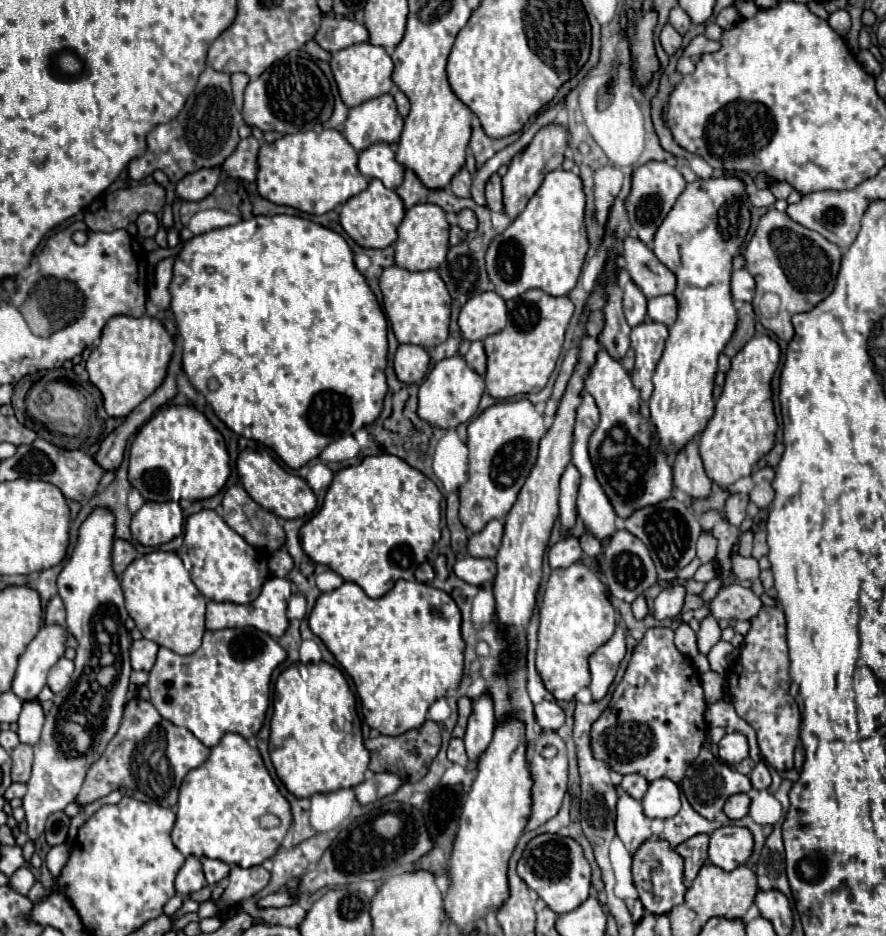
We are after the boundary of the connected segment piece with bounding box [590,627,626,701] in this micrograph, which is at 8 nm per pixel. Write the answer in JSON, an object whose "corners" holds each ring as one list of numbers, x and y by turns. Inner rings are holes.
{"corners":[[618,627,614,637,606,645,602,645,598,651,594,651,590,657,590,675,592,675,590,691,594,701,600,701,602,697,606,697,624,655,626,655,624,631]]}

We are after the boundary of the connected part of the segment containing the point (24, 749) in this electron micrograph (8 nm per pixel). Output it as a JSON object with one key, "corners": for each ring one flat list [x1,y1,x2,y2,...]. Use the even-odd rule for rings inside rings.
{"corners":[[20,743,16,749,12,749,10,757,12,757,12,781,16,781,16,783,26,783,26,781,30,779,32,761,34,761,34,751,32,751,32,747]]}

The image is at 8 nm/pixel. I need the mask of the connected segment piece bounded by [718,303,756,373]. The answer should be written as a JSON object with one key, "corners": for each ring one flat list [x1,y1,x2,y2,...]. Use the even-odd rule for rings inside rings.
{"corners":[[744,303,742,309,738,309,738,325,736,325,736,331,730,339,730,343,724,347,720,359,718,359,718,369,722,373,726,373,730,369,730,363,724,363,724,359,732,359,752,337,754,337,754,311,752,311,752,305,750,303]]}

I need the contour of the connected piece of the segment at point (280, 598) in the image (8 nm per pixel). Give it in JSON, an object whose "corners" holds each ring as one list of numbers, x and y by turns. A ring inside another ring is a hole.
{"corners":[[270,577,264,581,260,595,248,603,248,605,236,605,236,603,208,603,206,609,206,629,226,629,226,627,256,627,276,639,280,639,288,627,286,617,286,605,290,599,290,581,280,577]]}

